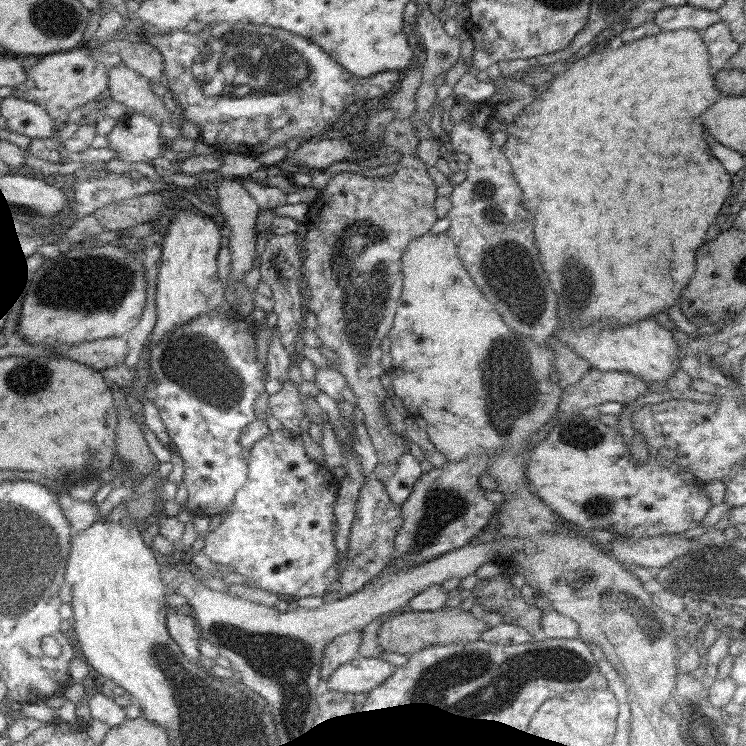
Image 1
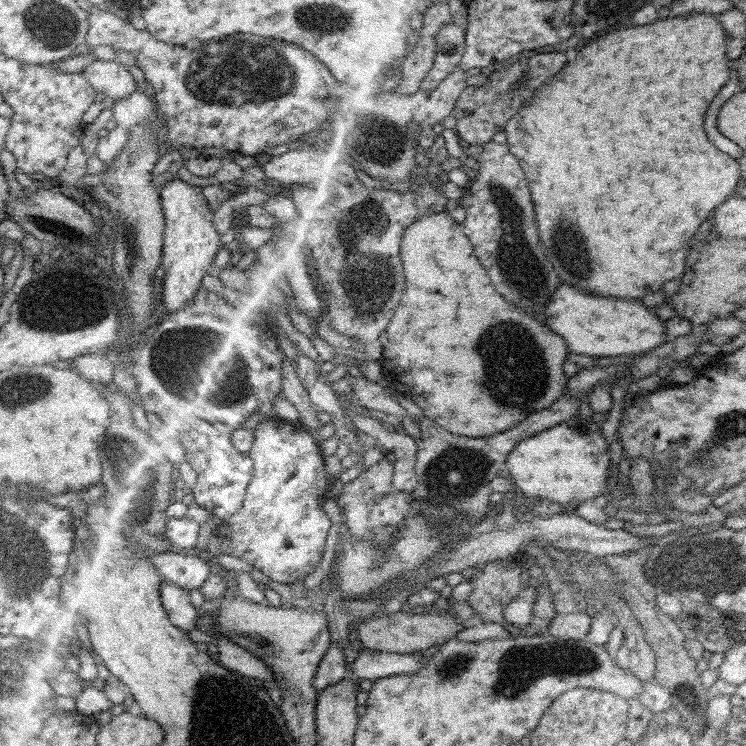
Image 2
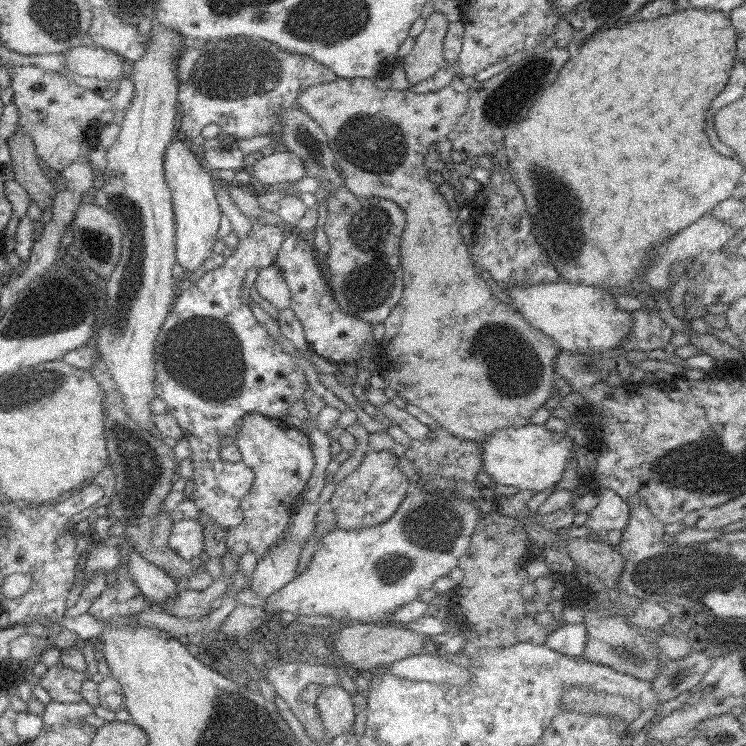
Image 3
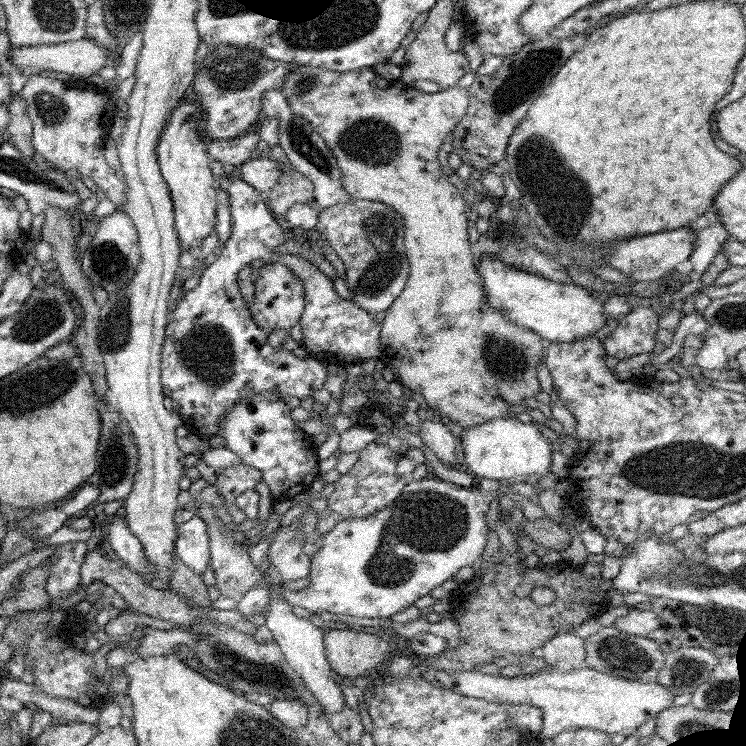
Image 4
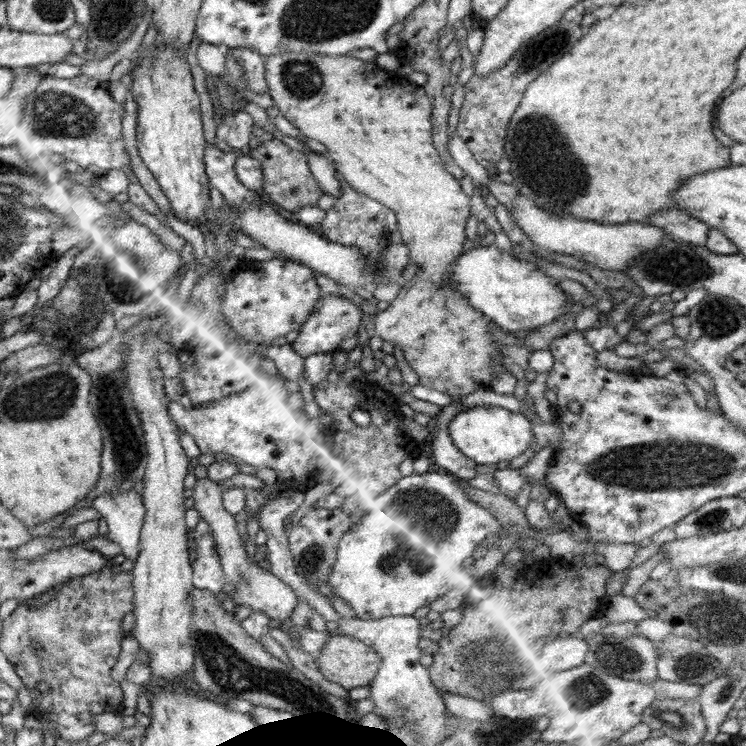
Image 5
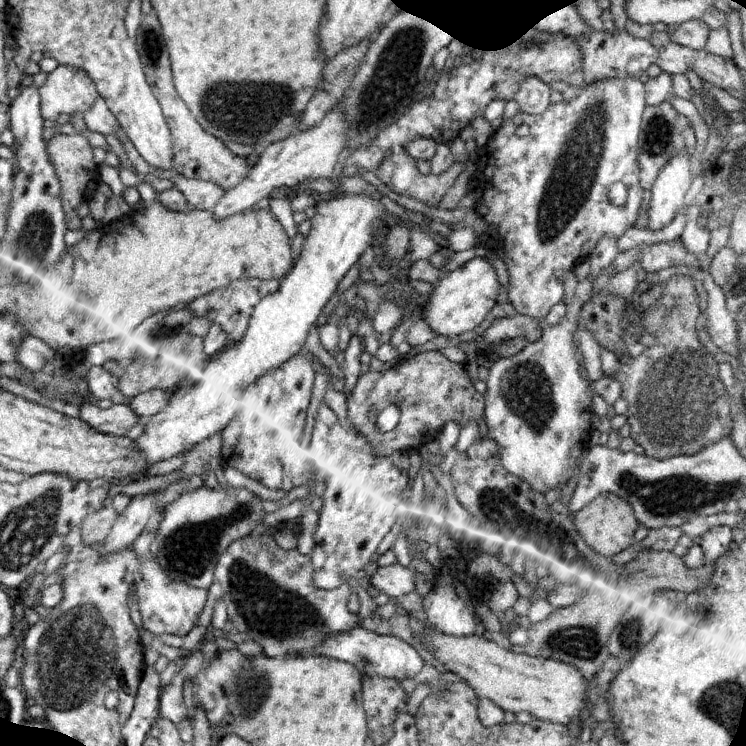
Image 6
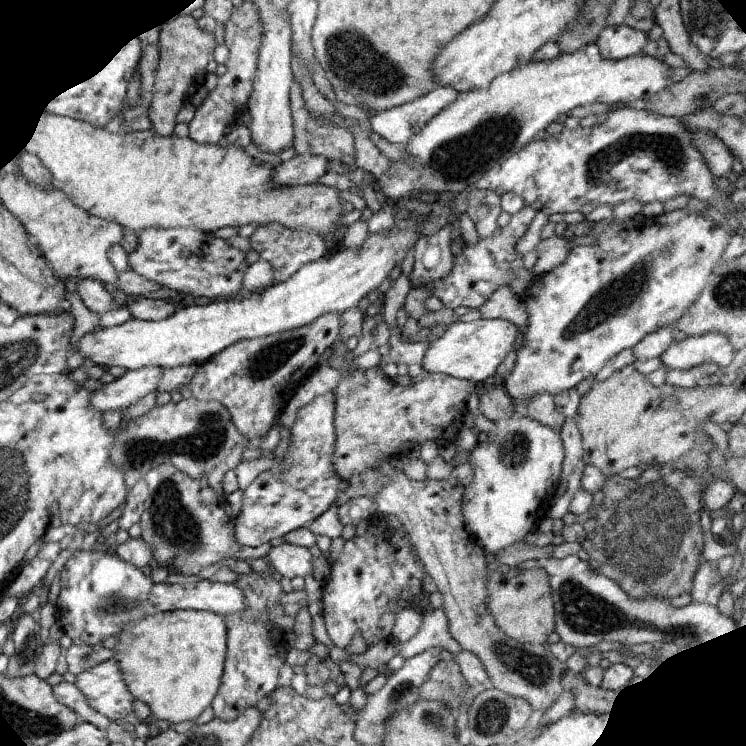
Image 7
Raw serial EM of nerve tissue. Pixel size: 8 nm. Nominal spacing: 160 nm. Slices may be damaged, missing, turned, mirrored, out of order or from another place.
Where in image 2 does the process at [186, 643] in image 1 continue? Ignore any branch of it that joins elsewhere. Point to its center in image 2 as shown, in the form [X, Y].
[176, 603]

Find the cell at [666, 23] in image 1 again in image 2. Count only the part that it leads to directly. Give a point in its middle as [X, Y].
[700, 1]

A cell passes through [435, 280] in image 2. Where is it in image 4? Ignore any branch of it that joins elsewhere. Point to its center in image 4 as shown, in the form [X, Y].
[470, 364]

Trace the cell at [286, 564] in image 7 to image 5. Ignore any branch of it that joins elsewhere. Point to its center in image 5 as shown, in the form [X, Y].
[262, 591]

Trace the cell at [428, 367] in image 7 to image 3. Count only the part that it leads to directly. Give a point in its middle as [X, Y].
[531, 458]

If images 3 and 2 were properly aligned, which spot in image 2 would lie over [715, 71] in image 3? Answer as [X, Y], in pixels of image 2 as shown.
[718, 65]

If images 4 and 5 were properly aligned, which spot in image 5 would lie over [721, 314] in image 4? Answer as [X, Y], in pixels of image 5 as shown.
[716, 309]

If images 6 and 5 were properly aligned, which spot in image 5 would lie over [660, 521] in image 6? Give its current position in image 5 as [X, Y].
[371, 707]

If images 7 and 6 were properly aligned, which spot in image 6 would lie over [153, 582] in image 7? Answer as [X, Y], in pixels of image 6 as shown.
[263, 657]

